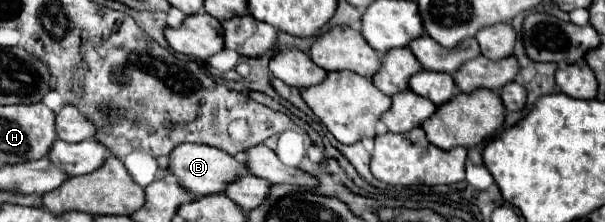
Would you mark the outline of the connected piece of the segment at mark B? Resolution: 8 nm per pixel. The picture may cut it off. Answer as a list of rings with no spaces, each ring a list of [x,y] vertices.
[[[180,144],[170,152],[170,162],[168,162],[168,172],[178,180],[178,184],[184,190],[190,190],[190,194],[194,196],[204,196],[204,194],[218,194],[226,188],[228,182],[232,182],[234,178],[238,178],[244,170],[242,164],[238,160],[234,160],[234,156],[212,148],[212,146],[204,146],[204,144]]]

